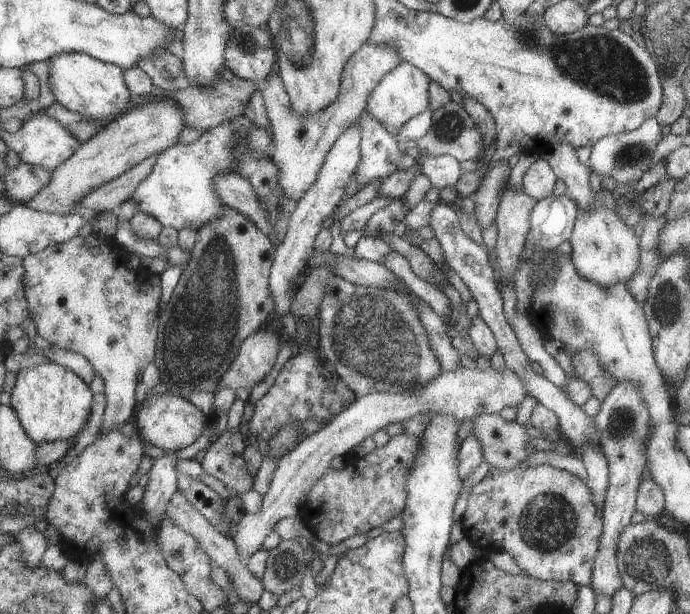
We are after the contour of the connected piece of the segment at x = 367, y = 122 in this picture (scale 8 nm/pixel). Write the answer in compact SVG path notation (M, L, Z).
M363 111L357 122L360 132L360 159L356 164L355 186L358 191L369 182L393 174L404 153L399 150L389 132L375 118L369 116L369 112Z

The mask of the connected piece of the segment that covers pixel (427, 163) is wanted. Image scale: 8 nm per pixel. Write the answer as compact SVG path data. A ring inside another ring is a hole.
M418 155L416 158L415 162L421 166L421 173L429 179L431 187L436 186L439 189L454 186L463 173L459 161L449 155L436 157Z

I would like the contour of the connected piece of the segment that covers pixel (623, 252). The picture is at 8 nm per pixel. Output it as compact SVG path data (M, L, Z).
M603 185L603 188L595 192L597 206L587 212L578 210L575 214L573 230L568 238L571 245L570 260L576 266L577 272L589 280L595 282L601 288L609 288L613 284L626 284L627 280L637 271L640 250L637 250L637 238L625 220L617 216L615 202L619 196L614 197L610 186Z

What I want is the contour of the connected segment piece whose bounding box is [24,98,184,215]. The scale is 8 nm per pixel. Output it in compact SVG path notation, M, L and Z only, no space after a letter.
M153 98L149 102L138 104L133 110L127 110L123 116L106 124L95 135L80 143L65 162L61 162L52 170L50 182L24 205L37 212L69 214L75 208L75 204L93 188L109 182L139 164L141 160L153 154L159 155L177 143L177 134L183 127L183 110L175 102L165 98Z

